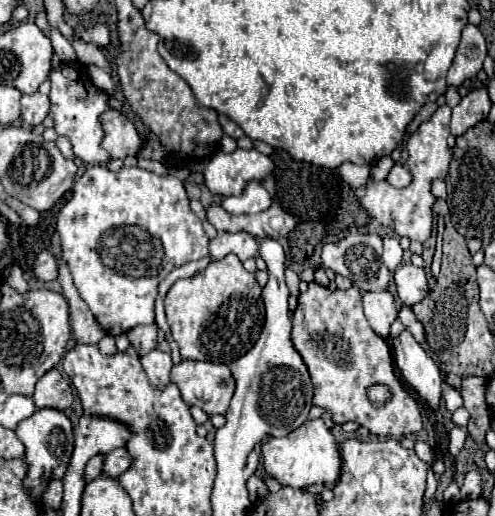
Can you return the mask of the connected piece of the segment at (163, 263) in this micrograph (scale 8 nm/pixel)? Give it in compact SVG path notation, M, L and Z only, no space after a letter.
M87 165L85 173L75 181L73 185L73 197L61 207L59 215L57 215L57 231L61 235L61 251L63 251L63 259L71 271L71 277L73 277L73 283L81 295L81 299L87 303L87 307L91 309L91 313L95 315L95 319L101 323L101 327L109 333L109 335L121 335L121 333L127 333L129 329L137 327L137 325L149 325L155 321L155 311L153 311L153 305L155 305L155 297L157 297L157 285L159 281L173 269L173 267L179 267L187 261L195 261L195 259L201 259L207 255L207 235L203 231L203 223L201 219L191 211L189 207L189 197L185 195L185 187L183 183L173 177L173 175L155 175L151 171L145 171L145 169L139 169L139 167L123 167L119 171L109 171L107 167L103 165Z

